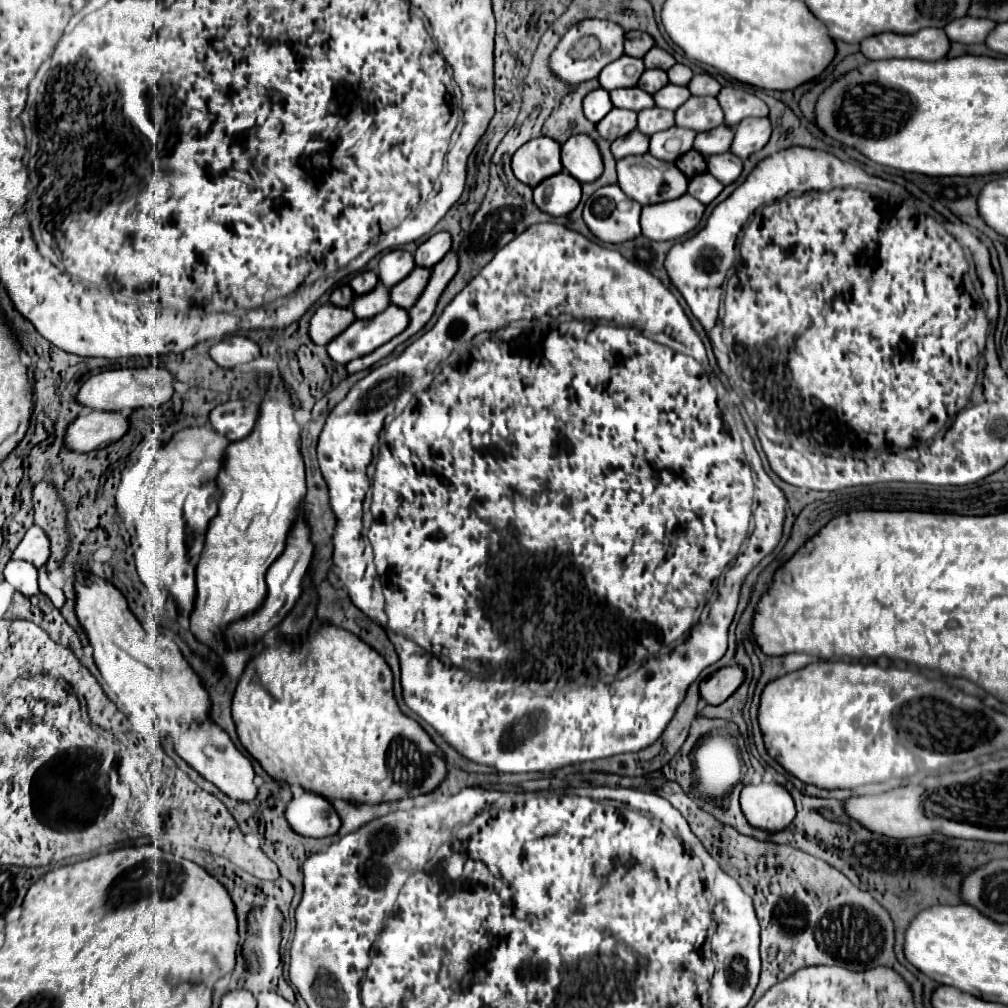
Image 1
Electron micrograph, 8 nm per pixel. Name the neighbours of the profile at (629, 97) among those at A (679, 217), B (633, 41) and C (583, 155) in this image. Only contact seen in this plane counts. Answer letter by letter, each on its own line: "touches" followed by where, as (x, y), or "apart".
A: apart
B: apart
C: apart

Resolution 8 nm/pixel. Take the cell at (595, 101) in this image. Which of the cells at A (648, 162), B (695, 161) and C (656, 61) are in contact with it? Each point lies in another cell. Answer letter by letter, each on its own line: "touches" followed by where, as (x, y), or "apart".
A: apart
B: apart
C: apart

